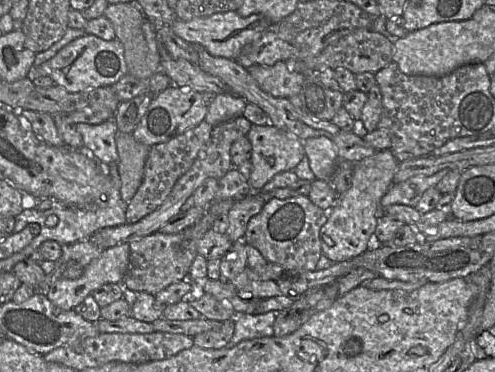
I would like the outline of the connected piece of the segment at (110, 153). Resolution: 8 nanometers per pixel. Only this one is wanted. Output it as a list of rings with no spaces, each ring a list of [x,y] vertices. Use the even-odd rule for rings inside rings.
[[[110,118],[101,124],[76,124],[76,129],[83,140],[83,150],[89,153],[98,163],[108,164],[108,176],[111,180],[111,164],[117,162],[118,154],[115,134],[118,129],[115,121]]]

